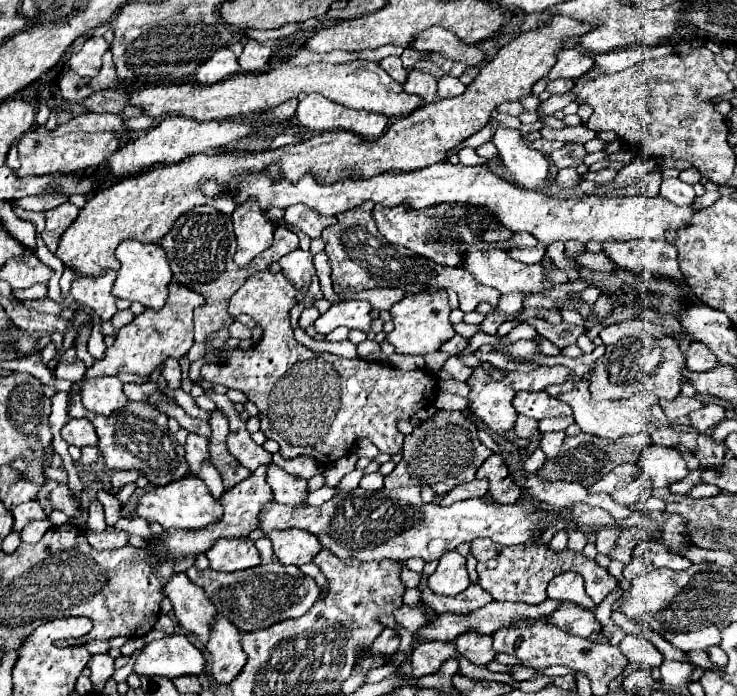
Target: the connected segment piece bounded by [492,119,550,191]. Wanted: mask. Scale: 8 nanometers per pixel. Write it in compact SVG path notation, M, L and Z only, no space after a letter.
M494 119L492 127L496 129L492 143L500 151L500 159L506 165L506 169L512 173L512 179L532 191L548 187L548 169L550 161L544 157L544 153L530 149L530 145L524 141L520 131L502 129Z

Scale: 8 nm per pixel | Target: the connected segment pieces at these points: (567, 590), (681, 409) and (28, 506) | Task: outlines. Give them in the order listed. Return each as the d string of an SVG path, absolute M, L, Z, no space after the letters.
M572 571L552 579L552 583L548 585L548 599L554 599L554 601L572 601L572 603L582 605L586 609L594 607L592 599L584 591L582 575L572 573Z
M678 395L674 401L660 401L660 407L662 411L666 413L666 417L670 421L682 417L682 415L688 415L690 411L694 409L700 409L702 403L696 399L696 397L684 397L684 395Z
M28 501L28 503L20 505L20 507L14 507L12 515L14 515L14 531L20 531L30 521L46 519L46 513L44 513L44 509L40 507L38 501Z

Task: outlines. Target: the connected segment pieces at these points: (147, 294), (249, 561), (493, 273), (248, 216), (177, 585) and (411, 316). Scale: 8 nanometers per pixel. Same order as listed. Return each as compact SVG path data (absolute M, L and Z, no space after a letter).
M130 239L118 245L116 259L120 261L120 269L112 287L112 295L128 301L138 301L144 307L162 309L168 297L168 283L172 279L172 271L164 255L164 249L156 243L140 243Z
M218 539L212 549L206 551L210 567L214 571L242 571L260 565L260 551L250 539Z
M472 249L466 253L464 269L500 293L544 293L554 287L554 283L546 279L542 263L524 265L514 261L506 251Z
M256 201L244 203L244 207L236 207L234 215L234 235L236 235L236 255L234 263L238 267L248 265L256 255L272 245L274 227L268 223L264 213L256 207Z
M178 573L168 581L164 593L174 603L174 615L178 623L186 631L194 633L202 645L206 645L216 617L216 607L210 603L204 591L196 587L184 573Z
M446 291L406 295L402 301L398 301L390 309L390 313L392 313L392 321L394 321L394 331L388 333L388 343L392 343L396 347L396 353L406 353L406 355L434 353L440 349L442 343L446 343L448 339L454 337L454 329L448 319L450 307L448 307Z

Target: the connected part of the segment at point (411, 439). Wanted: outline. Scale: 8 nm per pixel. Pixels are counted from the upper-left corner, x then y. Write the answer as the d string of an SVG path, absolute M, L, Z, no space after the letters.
M438 411L428 421L422 421L412 435L406 435L402 461L384 479L384 487L398 489L412 485L430 485L438 495L446 495L452 487L472 481L478 467L492 455L492 451L478 441L476 431L478 427L470 423L462 411Z

